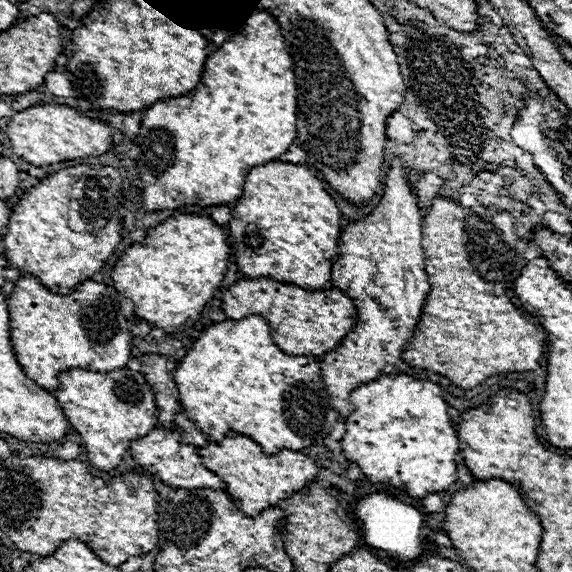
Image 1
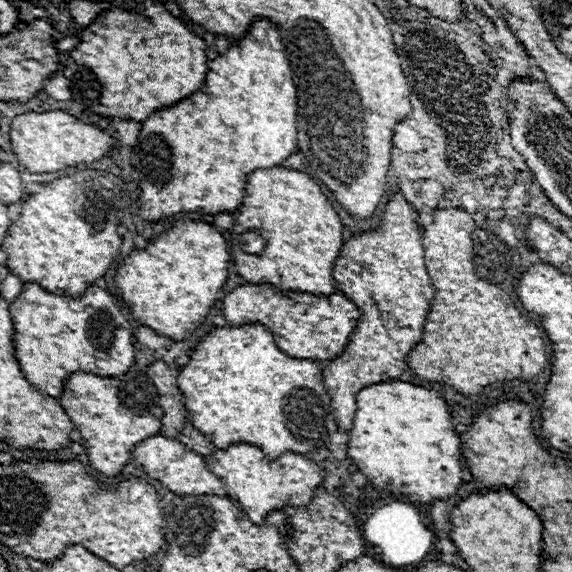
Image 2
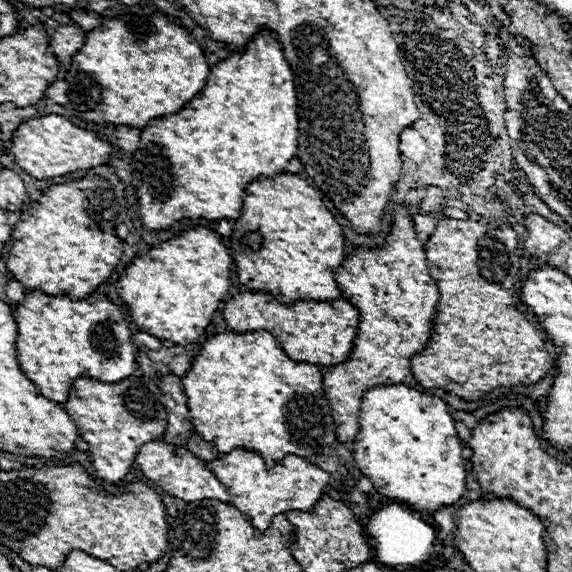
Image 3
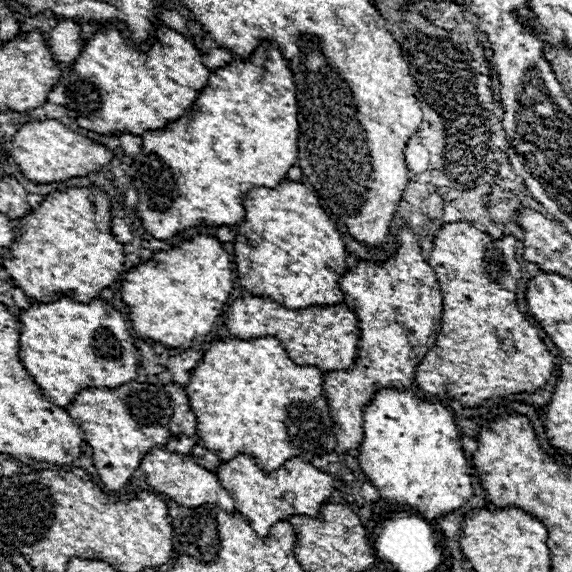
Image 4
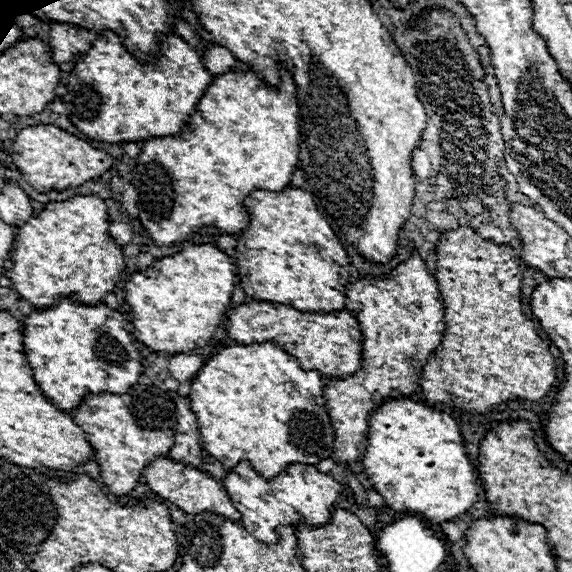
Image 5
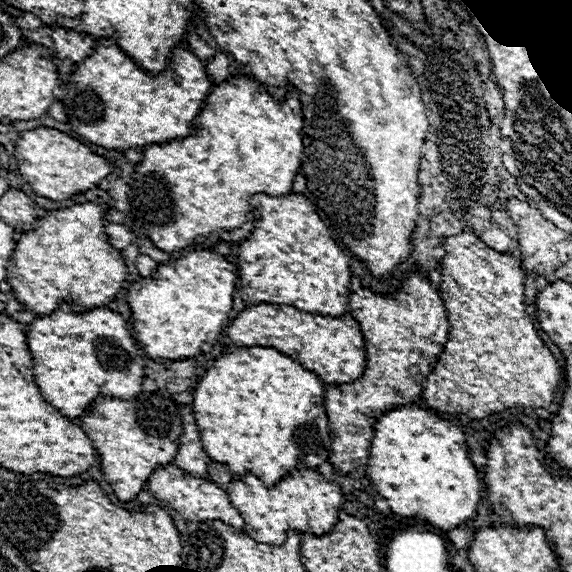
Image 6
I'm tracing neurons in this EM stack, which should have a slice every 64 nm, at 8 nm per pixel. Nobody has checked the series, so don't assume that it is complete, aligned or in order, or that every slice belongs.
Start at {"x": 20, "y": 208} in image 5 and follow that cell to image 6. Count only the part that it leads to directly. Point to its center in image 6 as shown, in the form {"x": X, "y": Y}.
{"x": 17, "y": 209}

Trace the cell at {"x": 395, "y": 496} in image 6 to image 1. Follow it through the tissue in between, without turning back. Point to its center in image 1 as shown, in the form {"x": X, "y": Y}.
{"x": 401, "y": 435}

